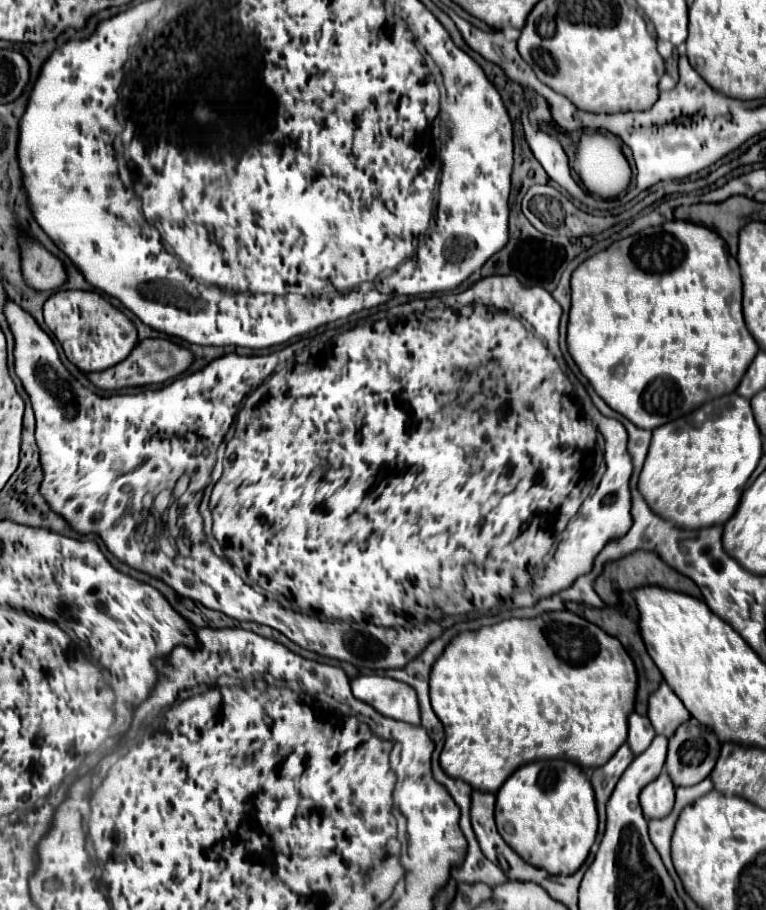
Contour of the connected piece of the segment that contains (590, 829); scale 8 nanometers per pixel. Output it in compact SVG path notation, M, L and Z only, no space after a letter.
M546 759L522 765L496 793L496 825L502 839L530 865L550 875L572 875L586 861L598 831L592 785L570 761Z

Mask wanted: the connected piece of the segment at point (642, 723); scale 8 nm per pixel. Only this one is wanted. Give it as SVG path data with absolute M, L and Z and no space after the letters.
M638 713L630 715L630 729L628 729L628 747L632 747L634 755L640 755L646 751L646 747L652 743L656 737L648 717L642 717Z

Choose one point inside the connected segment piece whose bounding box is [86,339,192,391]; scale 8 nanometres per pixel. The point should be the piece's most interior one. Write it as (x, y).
(153, 361)

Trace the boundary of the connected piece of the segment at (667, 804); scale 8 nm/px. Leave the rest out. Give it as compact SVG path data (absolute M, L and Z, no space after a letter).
M662 771L658 779L654 779L650 785L646 785L642 789L640 805L642 805L642 811L644 811L646 819L664 819L672 811L672 807L674 807L674 785L672 785L672 781L670 781L666 771Z

